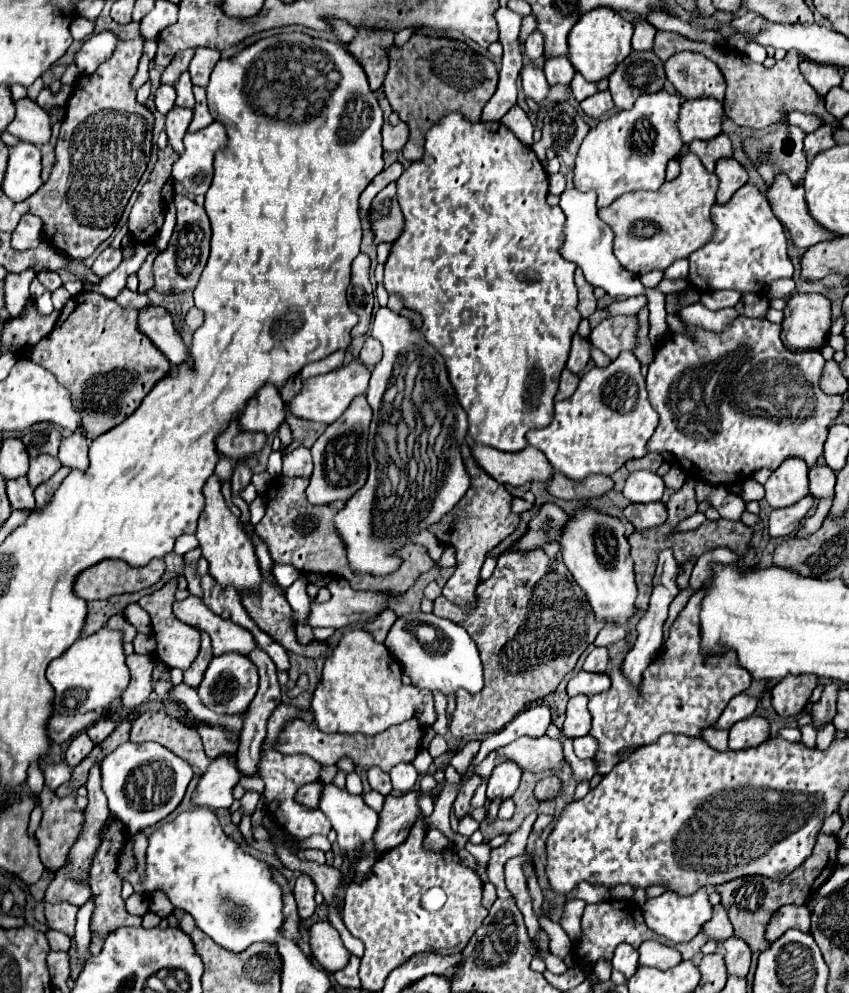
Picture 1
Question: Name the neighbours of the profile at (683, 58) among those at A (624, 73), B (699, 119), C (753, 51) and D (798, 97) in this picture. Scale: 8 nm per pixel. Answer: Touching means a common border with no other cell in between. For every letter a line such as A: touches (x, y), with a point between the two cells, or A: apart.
A: touches (664, 73)
B: touches (705, 97)
C: apart
D: touches (711, 61)

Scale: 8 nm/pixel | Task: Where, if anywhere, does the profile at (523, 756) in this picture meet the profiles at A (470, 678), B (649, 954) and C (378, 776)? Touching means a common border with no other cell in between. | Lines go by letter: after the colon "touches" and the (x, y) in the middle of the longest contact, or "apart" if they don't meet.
A: apart
B: apart
C: apart

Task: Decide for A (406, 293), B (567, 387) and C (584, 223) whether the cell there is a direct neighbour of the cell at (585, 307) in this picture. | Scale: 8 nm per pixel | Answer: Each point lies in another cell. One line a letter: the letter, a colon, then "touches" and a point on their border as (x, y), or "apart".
A: touches (576, 294)
B: apart
C: touches (584, 277)

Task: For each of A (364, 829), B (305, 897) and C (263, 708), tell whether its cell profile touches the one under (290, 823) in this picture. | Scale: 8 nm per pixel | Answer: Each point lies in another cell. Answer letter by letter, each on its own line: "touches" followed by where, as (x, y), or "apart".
A: touches (326, 816)
B: apart
C: touches (265, 737)

